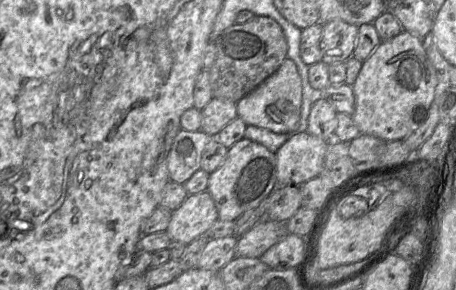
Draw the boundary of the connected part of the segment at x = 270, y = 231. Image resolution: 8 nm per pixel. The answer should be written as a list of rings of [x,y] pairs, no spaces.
[[[272,220],[258,222],[238,238],[236,256],[260,258],[286,233],[285,223],[277,223]]]

